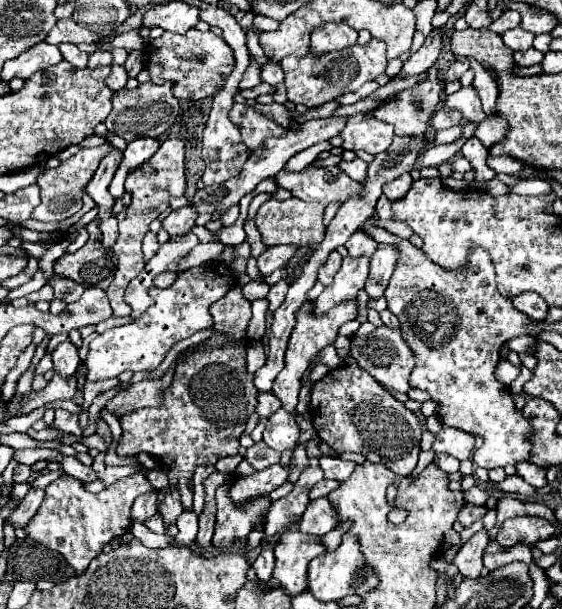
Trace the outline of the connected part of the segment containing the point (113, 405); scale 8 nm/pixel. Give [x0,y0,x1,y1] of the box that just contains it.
[107,365,175,417]

